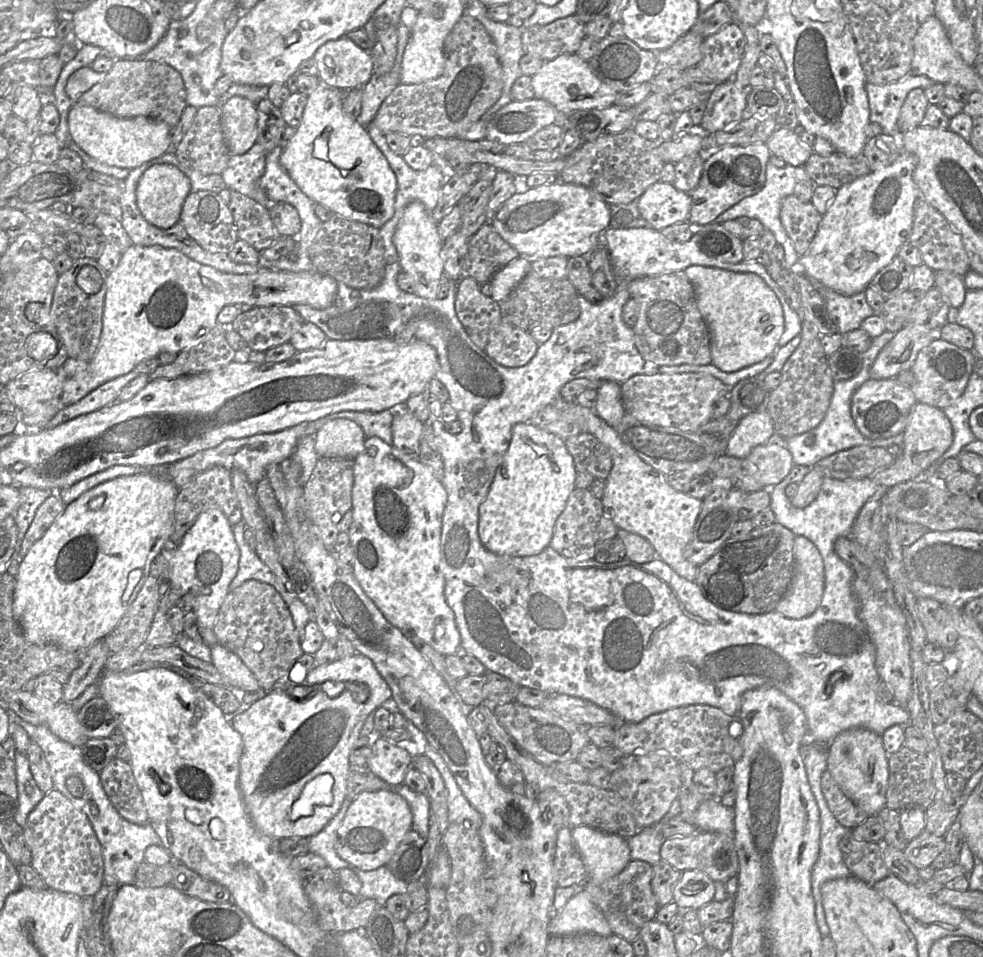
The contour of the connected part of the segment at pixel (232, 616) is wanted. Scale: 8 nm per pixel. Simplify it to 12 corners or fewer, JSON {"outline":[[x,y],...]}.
{"outline":[[277,590],[229,591],[213,631],[264,691],[303,651]]}

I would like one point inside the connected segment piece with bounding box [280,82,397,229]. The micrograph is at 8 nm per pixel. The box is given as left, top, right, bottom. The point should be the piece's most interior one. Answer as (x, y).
(331, 157)

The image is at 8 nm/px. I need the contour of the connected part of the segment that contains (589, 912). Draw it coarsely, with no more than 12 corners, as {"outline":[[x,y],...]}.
{"outline":[[584,887],[557,912],[550,936],[613,934]]}

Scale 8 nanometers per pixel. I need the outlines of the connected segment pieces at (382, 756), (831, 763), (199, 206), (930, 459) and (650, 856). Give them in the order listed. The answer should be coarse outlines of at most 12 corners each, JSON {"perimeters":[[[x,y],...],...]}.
{"perimeters":[[[376,734],[366,767],[395,789],[412,767],[408,750]],[[838,734],[827,770],[868,816],[885,807],[888,757],[881,735]],[[190,192],[180,221],[210,253],[238,240],[232,213],[218,193]],[[917,402],[900,456],[872,479],[883,488],[921,476],[951,446],[944,411]],[[661,824],[627,839],[631,860],[656,865],[666,840]]]}

